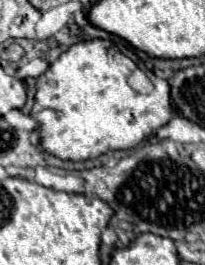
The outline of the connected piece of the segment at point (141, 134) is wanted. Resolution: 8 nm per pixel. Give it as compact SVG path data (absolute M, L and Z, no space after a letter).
M102 39L74 43L50 63L36 85L30 117L38 125L40 147L60 159L82 161L116 149L132 149L176 117L166 79L154 77L154 91L148 95L136 93L126 79L126 55Z

